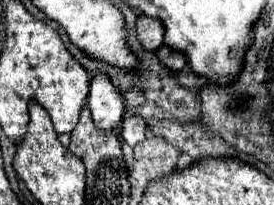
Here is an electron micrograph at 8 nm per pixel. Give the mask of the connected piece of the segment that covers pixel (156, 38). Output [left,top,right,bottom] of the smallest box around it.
[136,17,164,51]

